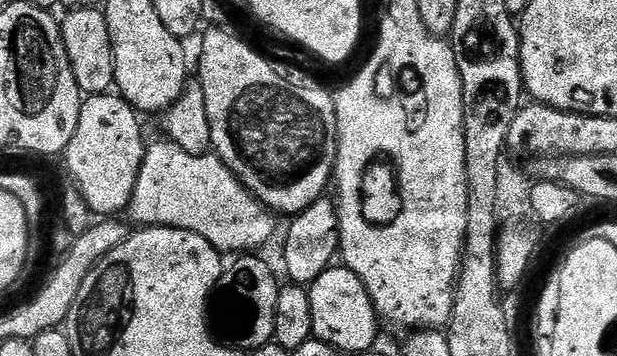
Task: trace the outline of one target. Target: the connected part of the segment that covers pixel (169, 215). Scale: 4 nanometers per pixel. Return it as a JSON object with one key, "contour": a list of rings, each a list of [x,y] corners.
{"contour":[[[168,141],[150,142],[145,149],[143,165],[139,169],[139,181],[135,181],[135,193],[127,208],[127,215],[141,227],[174,227],[191,233],[199,233],[207,242],[222,253],[253,253],[273,235],[277,223],[274,212],[265,207],[227,169],[217,154],[196,155],[179,149],[179,145]]]}

